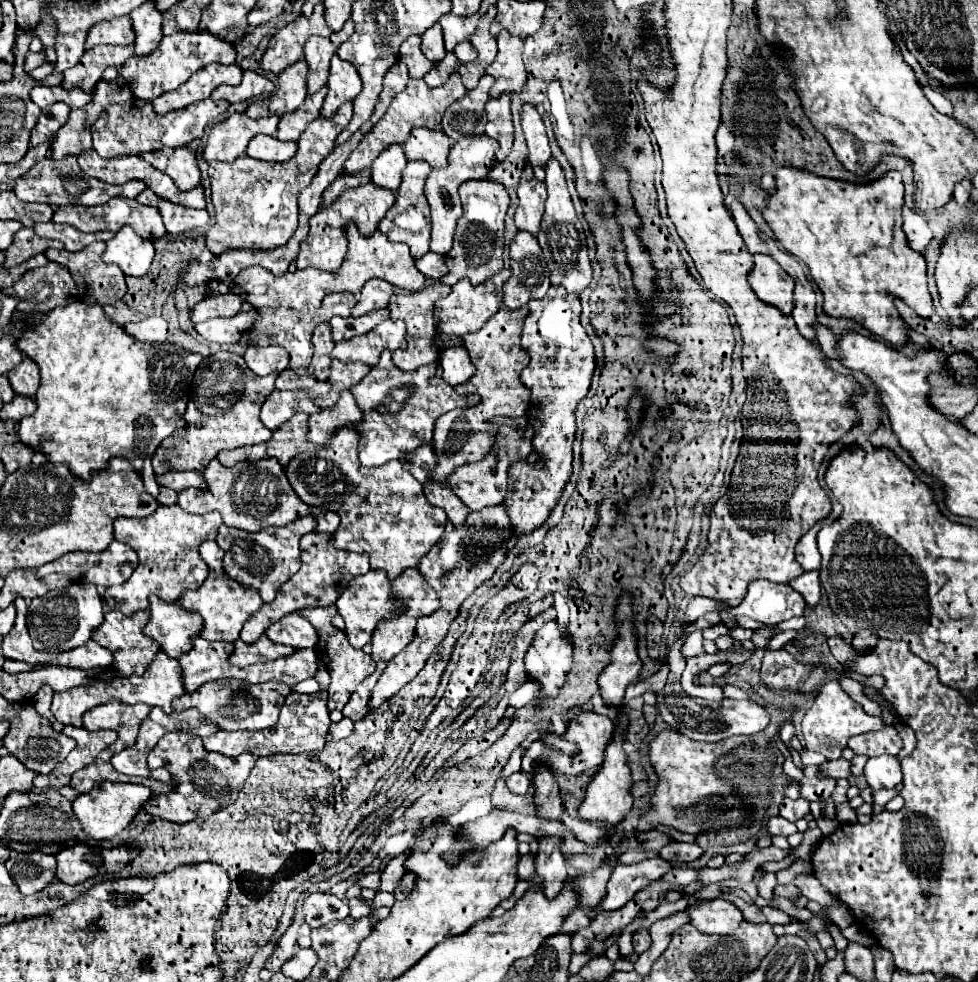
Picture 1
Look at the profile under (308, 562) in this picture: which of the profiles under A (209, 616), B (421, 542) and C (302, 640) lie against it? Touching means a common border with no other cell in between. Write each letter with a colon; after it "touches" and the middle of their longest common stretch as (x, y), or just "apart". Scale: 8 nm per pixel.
A: touches (247, 619)
B: touches (350, 551)
C: touches (279, 619)

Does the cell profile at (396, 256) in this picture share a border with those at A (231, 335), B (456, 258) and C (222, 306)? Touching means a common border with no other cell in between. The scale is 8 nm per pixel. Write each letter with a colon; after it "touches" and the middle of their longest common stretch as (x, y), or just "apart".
A: touches (277, 307)
B: apart
C: touches (238, 294)

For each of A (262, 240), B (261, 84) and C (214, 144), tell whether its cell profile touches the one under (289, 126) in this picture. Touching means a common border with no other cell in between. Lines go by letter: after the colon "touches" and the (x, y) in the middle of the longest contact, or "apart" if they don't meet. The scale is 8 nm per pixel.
A: touches (306, 128)
B: apart
C: touches (277, 126)

